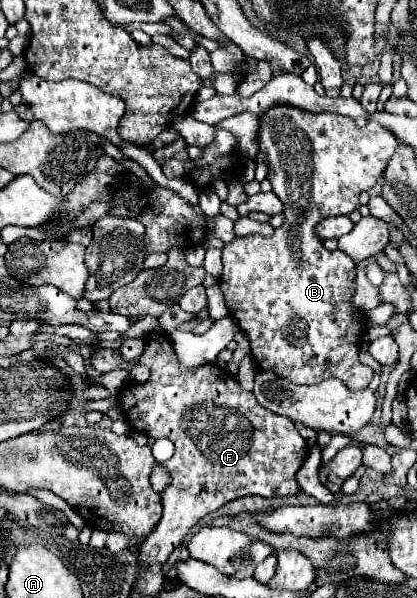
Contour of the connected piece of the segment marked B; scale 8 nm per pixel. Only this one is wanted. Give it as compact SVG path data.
M274 105L260 115L258 145L260 149L256 163L268 165L266 179L272 183L272 191L278 195L278 199L284 201L286 223L278 227L274 235L236 237L222 249L224 273L220 279L220 289L224 293L226 307L246 333L251 355L259 369L274 371L276 375L298 385L314 385L336 377L348 389L360 391L368 387L374 371L358 361L358 343L366 333L368 323L364 313L352 305L352 295L356 291L356 263L339 249L324 249L314 229L324 217L348 215L358 209L358 195L378 183L390 157L394 155L398 141L382 125L376 125L376 121L368 121L366 127L358 129L354 119L344 115L328 111L310 113L292 105Z

